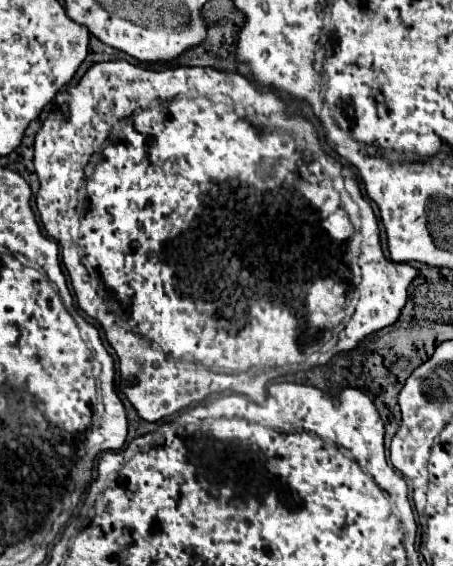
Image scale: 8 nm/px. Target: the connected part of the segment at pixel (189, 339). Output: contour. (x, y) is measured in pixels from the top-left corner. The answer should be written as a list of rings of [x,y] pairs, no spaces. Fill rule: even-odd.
[[[117,60],[117,62],[99,62],[99,64],[93,64],[93,66],[91,66],[91,68],[89,68],[89,70],[87,70],[87,72],[85,72],[85,76],[83,76],[83,78],[81,78],[81,80],[79,80],[79,84],[77,84],[77,86],[73,86],[73,88],[69,88],[69,98],[71,98],[71,102],[73,102],[73,110],[69,110],[69,112],[63,112],[63,110],[61,110],[61,108],[59,108],[59,106],[55,106],[55,108],[53,108],[53,110],[51,110],[51,112],[49,112],[49,116],[47,116],[47,120],[45,120],[45,122],[43,122],[43,126],[41,126],[41,130],[39,130],[39,132],[37,132],[37,136],[35,136],[35,172],[37,172],[37,176],[39,176],[39,182],[41,182],[41,190],[39,190],[39,194],[37,194],[37,210],[39,210],[39,216],[41,216],[41,224],[43,224],[43,228],[45,228],[45,232],[47,232],[47,234],[49,234],[49,236],[51,236],[51,238],[53,238],[53,240],[55,240],[55,242],[59,242],[59,244],[61,244],[61,256],[63,256],[63,264],[65,264],[65,268],[67,268],[67,272],[69,272],[69,278],[71,278],[71,284],[73,284],[73,290],[75,290],[75,296],[77,296],[77,304],[79,304],[79,306],[81,306],[81,308],[83,308],[83,310],[85,310],[85,312],[87,312],[87,314],[89,314],[89,316],[93,316],[93,318],[95,318],[95,320],[97,320],[97,322],[99,322],[99,324],[101,324],[101,326],[103,326],[103,330],[105,330],[105,334],[107,334],[107,340],[109,340],[109,344],[111,344],[111,346],[113,346],[113,350],[115,350],[115,352],[117,352],[117,358],[119,358],[119,372],[121,372],[121,392],[123,392],[123,394],[125,394],[125,396],[127,396],[127,400],[129,400],[129,402],[131,402],[131,404],[133,404],[133,406],[135,406],[135,410],[137,410],[137,412],[139,412],[139,416],[141,416],[141,418],[143,418],[143,420],[147,420],[147,422],[157,422],[157,420],[161,420],[161,419],[162,419],[162,418],[167,418],[167,417],[169,417],[169,416],[171,416],[171,414],[173,414],[173,415],[174,415],[174,414],[176,414],[176,413],[178,413],[178,412],[180,412],[180,411],[181,411],[181,414],[183,414],[183,412],[185,412],[185,411],[186,411],[186,410],[187,410],[187,409],[189,409],[189,410],[191,410],[191,409],[190,409],[190,408],[195,408],[195,406],[197,406],[197,404],[200,404],[200,403],[203,403],[203,402],[209,402],[209,400],[215,400],[215,398],[219,398],[219,396],[231,396],[231,394],[239,394],[239,396],[245,396],[245,400],[251,400],[251,402],[257,402],[257,404],[263,404],[263,402],[265,402],[265,400],[266,400],[266,397],[267,397],[267,388],[268,388],[268,383],[269,383],[269,382],[271,382],[271,381],[272,381],[272,380],[273,380],[273,379],[275,379],[275,378],[278,378],[278,377],[280,377],[280,376],[284,376],[284,375],[287,375],[287,374],[294,374],[294,373],[296,373],[296,370],[295,370],[295,369],[296,369],[296,368],[297,368],[297,369],[298,369],[298,368],[299,368],[299,366],[297,366],[297,367],[296,367],[296,366],[293,366],[293,365],[300,365],[300,370],[305,370],[305,371],[308,371],[308,370],[310,370],[310,369],[312,369],[312,368],[314,368],[314,367],[316,367],[316,366],[321,366],[321,365],[319,365],[319,364],[320,364],[320,356],[322,356],[322,357],[323,357],[323,358],[324,358],[324,356],[323,356],[323,354],[322,354],[322,353],[321,353],[321,350],[322,350],[322,342],[317,342],[317,340],[319,340],[319,338],[321,338],[321,334],[323,334],[323,332],[325,332],[325,330],[333,330],[333,326],[335,326],[335,324],[339,324],[339,322],[341,322],[341,318],[343,318],[343,308],[345,308],[345,302],[347,302],[347,301],[355,301],[355,306],[356,306],[356,303],[357,303],[357,308],[355,308],[355,312],[353,312],[353,316],[351,316],[351,320],[349,320],[349,322],[347,322],[347,324],[345,324],[345,328],[343,328],[343,332],[341,332],[341,334],[339,334],[339,340],[337,340],[337,344],[335,344],[335,346],[333,346],[333,352],[343,352],[343,350],[351,350],[351,348],[355,348],[355,346],[357,346],[357,344],[359,344],[359,342],[361,342],[361,340],[363,340],[363,338],[365,338],[365,336],[369,336],[369,334],[371,334],[371,332],[375,332],[375,330],[381,330],[381,328],[385,328],[385,326],[391,326],[391,324],[393,324],[393,322],[395,322],[395,320],[397,320],[397,316],[399,316],[399,312],[401,312],[401,308],[403,308],[403,306],[405,306],[405,302],[407,302],[407,288],[409,288],[409,284],[411,284],[411,280],[413,280],[413,278],[415,278],[415,276],[417,276],[417,274],[419,274],[419,272],[417,272],[417,270],[415,270],[415,268],[413,268],[413,266],[409,266],[409,264],[397,264],[397,262],[389,262],[389,260],[385,260],[385,256],[383,256],[383,250],[381,250],[381,242],[377,242],[377,240],[379,240],[379,228],[377,228],[377,218],[375,218],[375,214],[373,214],[373,212],[371,212],[371,206],[369,206],[369,202],[367,202],[367,200],[365,200],[365,198],[363,198],[363,196],[361,196],[361,191],[360,191],[360,188],[359,188],[359,186],[357,186],[357,181],[356,181],[356,178],[355,178],[355,173],[354,173],[354,172],[353,172],[353,171],[351,171],[351,170],[350,170],[350,169],[349,169],[349,168],[347,168],[347,167],[344,167],[344,166],[342,166],[342,164],[340,164],[340,163],[339,163],[339,162],[338,162],[338,161],[337,161],[337,160],[335,160],[335,159],[334,159],[334,158],[332,158],[332,157],[331,157],[331,156],[328,156],[328,155],[326,155],[326,154],[325,154],[325,152],[323,152],[323,148],[317,148],[317,142],[319,142],[319,140],[317,140],[317,134],[315,134],[315,130],[313,130],[313,126],[311,126],[311,124],[307,124],[307,122],[305,122],[305,120],[301,120],[301,118],[299,118],[299,116],[297,116],[297,118],[287,118],[287,116],[285,116],[285,112],[283,112],[283,104],[281,104],[281,100],[279,100],[279,96],[277,96],[277,94],[275,94],[275,93],[274,93],[274,92],[275,92],[275,91],[274,91],[274,90],[271,90],[271,89],[266,89],[266,90],[265,90],[265,91],[264,91],[264,90],[261,90],[261,89],[259,89],[259,88],[258,88],[258,87],[259,87],[259,86],[258,86],[258,85],[256,85],[256,84],[255,84],[255,83],[254,83],[254,82],[253,82],[253,81],[252,81],[252,80],[251,80],[251,79],[250,79],[250,78],[248,78],[248,77],[246,77],[246,76],[241,76],[241,74],[237,74],[237,72],[219,72],[219,70],[215,70],[215,68],[211,68],[211,67],[189,67],[189,66],[175,66],[175,68],[169,68],[169,70],[163,70],[163,72],[153,72],[153,70],[145,70],[145,68],[141,68],[141,66],[135,66],[135,64],[129,64],[129,62],[125,62],[125,60]],[[105,142],[107,142],[107,146],[105,146],[105,148],[103,148],[103,152],[101,152],[101,156],[99,156],[99,158],[101,158],[101,160],[99,160],[99,162],[97,162],[97,164],[95,164],[95,170],[93,170],[93,174],[91,174],[91,176],[89,176],[89,178],[85,178],[85,168],[87,168],[87,164],[89,164],[89,160],[91,160],[91,156],[93,156],[93,154],[95,154],[95,152],[97,152],[97,150],[99,150],[99,148],[101,148],[101,146],[103,146],[103,144],[105,144]],[[83,186],[85,186],[85,188],[87,188],[87,202],[85,202],[85,212],[83,212],[83,216],[81,216],[81,218],[79,218],[79,240],[77,240],[77,246],[79,246],[79,248],[81,248],[81,250],[83,250],[83,256],[85,256],[85,260],[87,260],[87,262],[89,262],[89,264],[91,264],[91,266],[93,266],[93,268],[95,268],[95,270],[97,270],[97,274],[99,274],[99,280],[101,280],[101,284],[103,284],[103,286],[105,286],[105,288],[109,288],[109,290],[111,290],[111,292],[113,292],[113,296],[115,296],[115,298],[117,298],[117,300],[119,300],[119,302],[121,302],[121,304],[125,304],[125,310],[127,310],[127,306],[129,306],[129,326],[131,326],[131,330],[133,330],[133,332],[137,332],[137,334],[141,334],[141,336],[143,336],[143,338],[145,338],[145,340],[141,340],[141,336],[137,336],[137,334],[133,334],[133,332],[129,332],[129,330],[125,330],[125,328],[121,328],[121,326],[119,326],[119,324],[117,324],[117,322],[115,322],[115,316],[113,316],[113,312],[111,312],[111,310],[109,310],[109,308],[107,308],[107,306],[105,306],[105,300],[103,300],[103,298],[95,298],[95,288],[93,288],[93,286],[91,286],[91,276],[89,276],[89,272],[87,272],[87,268],[85,268],[85,264],[83,264],[83,258],[79,258],[79,250],[77,250],[77,246],[75,246],[75,242],[73,242],[73,238],[71,238],[71,234],[69,234],[69,224],[71,224],[71,218],[73,218],[73,216],[75,216],[75,210],[77,210],[77,200],[79,200],[79,190],[81,190],[81,188],[83,188]],[[357,233],[359,233],[359,234],[360,234],[360,238],[361,238],[361,241],[354,241],[354,240],[353,240],[353,241],[351,241],[351,236],[353,236],[353,234],[357,234]]]

